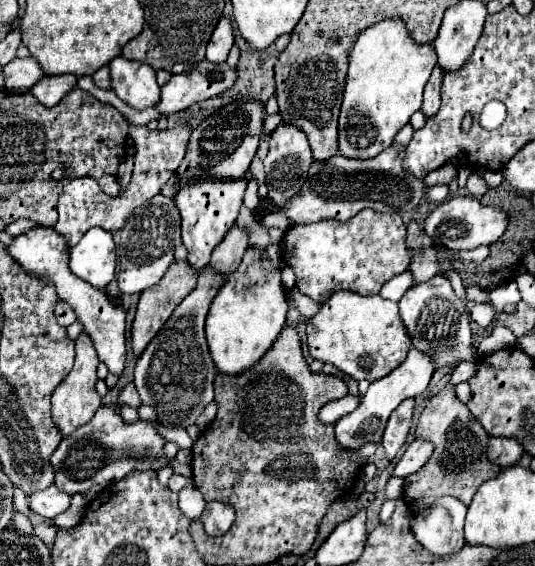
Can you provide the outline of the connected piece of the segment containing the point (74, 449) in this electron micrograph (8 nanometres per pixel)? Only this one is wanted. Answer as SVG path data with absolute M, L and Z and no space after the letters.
M101 406L99 412L87 424L83 424L83 428L75 430L71 436L65 436L51 456L51 464L55 468L55 486L69 494L85 494L91 486L107 486L133 470L161 470L165 466L169 466L175 474L191 476L189 464L181 464L177 458L167 460L163 452L165 444L167 442L153 422L137 420L127 424L115 408Z

